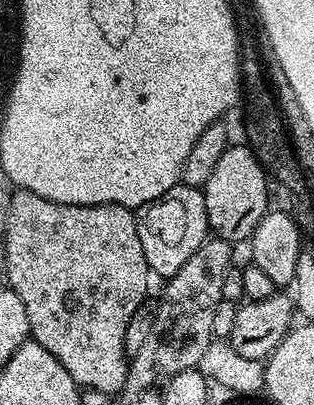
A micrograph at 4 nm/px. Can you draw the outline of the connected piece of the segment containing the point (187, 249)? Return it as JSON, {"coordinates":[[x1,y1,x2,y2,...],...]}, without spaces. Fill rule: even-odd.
{"coordinates":[[182,182,170,188,161,198,138,209,135,221,148,269,163,278,175,276,181,266,209,239,203,189]]}

